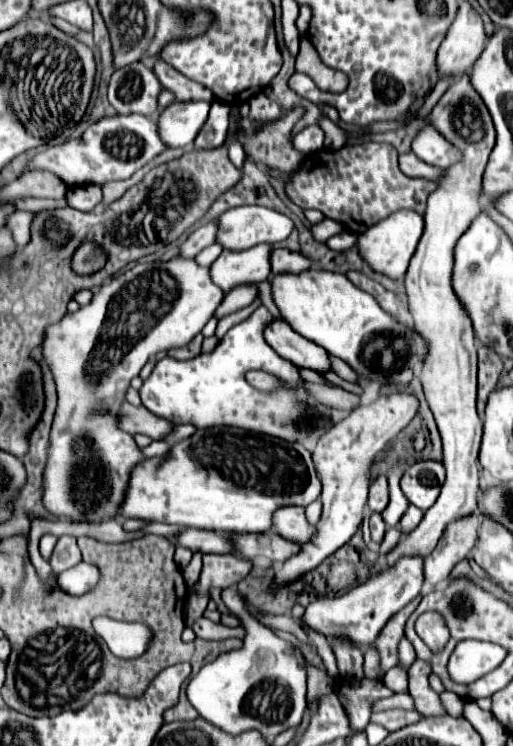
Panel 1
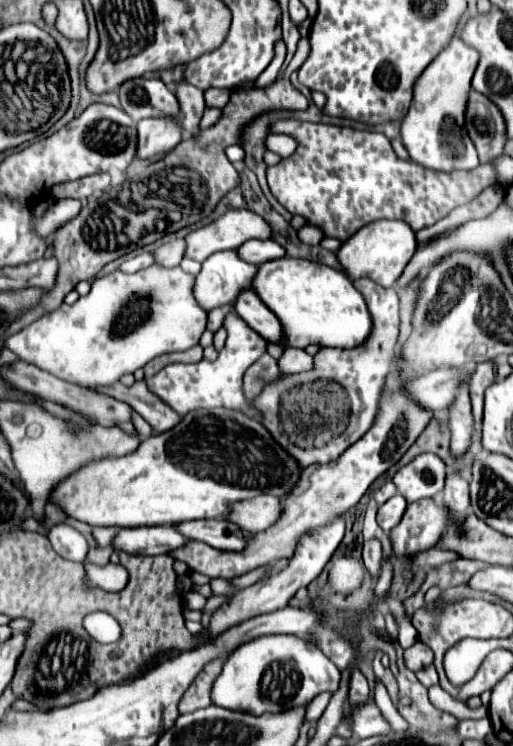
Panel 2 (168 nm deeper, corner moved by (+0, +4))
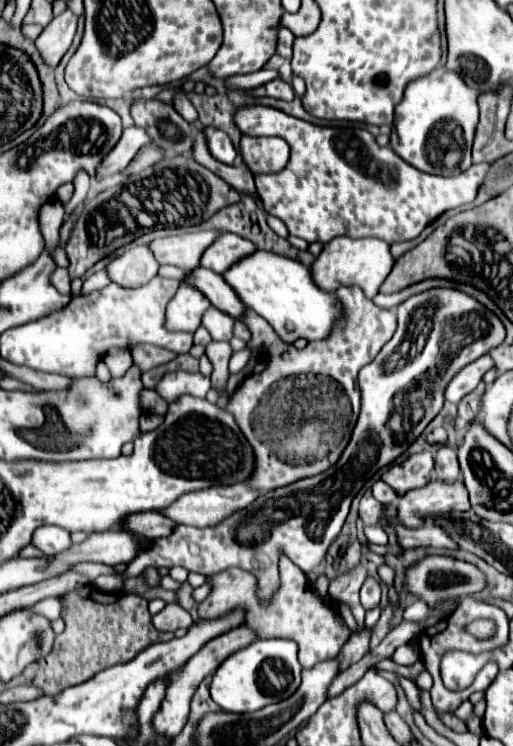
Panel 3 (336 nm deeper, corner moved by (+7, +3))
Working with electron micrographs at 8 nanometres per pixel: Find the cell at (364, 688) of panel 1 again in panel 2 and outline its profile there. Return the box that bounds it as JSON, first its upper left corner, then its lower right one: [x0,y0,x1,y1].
[211,635,341,715]

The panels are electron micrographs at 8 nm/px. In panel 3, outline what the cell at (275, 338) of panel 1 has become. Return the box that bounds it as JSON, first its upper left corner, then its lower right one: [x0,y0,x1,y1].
[186,268,246,320]

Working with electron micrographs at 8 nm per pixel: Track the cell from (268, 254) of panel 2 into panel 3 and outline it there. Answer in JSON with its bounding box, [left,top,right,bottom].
[200,234,258,274]

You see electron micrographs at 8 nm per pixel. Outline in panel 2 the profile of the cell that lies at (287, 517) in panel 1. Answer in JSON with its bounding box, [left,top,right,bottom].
[225,495,281,533]

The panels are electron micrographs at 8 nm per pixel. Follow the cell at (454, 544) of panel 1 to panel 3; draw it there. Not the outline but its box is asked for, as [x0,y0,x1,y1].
[434,446,460,482]

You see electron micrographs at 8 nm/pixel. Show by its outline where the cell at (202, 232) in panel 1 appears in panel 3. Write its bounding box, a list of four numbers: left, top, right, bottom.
[106,246,160,288]

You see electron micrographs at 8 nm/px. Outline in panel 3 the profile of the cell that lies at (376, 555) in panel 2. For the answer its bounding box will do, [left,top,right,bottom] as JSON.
[360,576,380,610]

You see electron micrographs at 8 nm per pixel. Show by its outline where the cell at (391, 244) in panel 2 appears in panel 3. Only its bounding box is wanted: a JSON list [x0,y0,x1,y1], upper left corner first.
[312,236,394,298]

